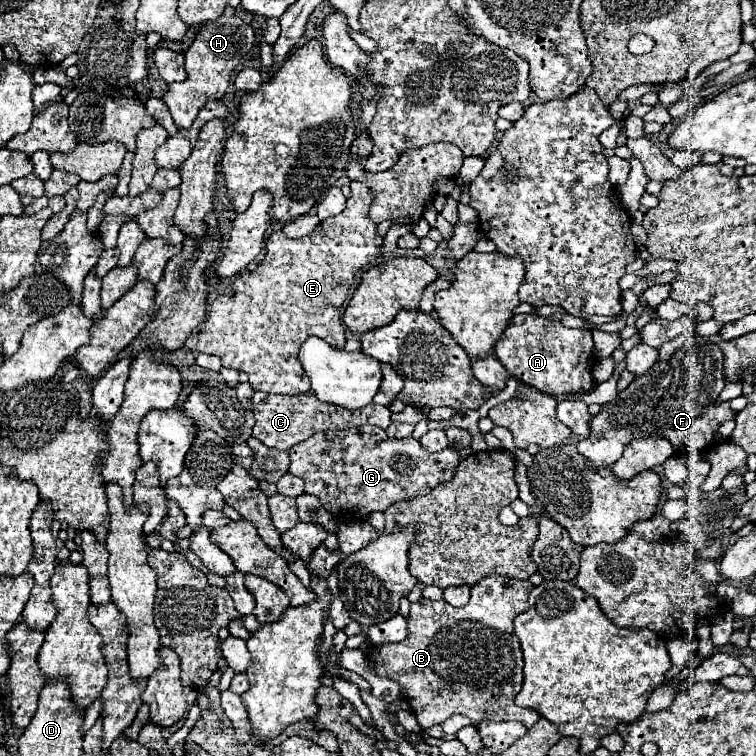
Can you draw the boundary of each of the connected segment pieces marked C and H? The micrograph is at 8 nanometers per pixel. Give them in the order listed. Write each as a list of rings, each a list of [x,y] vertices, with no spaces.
[[[255,391],[253,395],[253,405],[255,405],[255,427],[253,427],[253,435],[267,447],[275,447],[275,449],[289,449],[295,443],[305,441],[307,437],[319,433],[319,431],[327,431],[327,429],[347,429],[347,427],[357,427],[357,425],[377,425],[381,429],[389,427],[389,409],[385,405],[377,405],[377,403],[369,403],[363,409],[355,409],[349,411],[345,407],[333,405],[333,403],[323,403],[319,399],[315,399],[315,395],[311,395],[311,391],[299,393],[299,395],[271,395],[271,393],[263,393],[263,391]]]
[[[223,15],[215,23],[205,23],[203,27],[199,27],[195,41],[185,51],[187,79],[183,83],[171,83],[163,97],[165,105],[171,111],[175,125],[179,129],[189,129],[191,123],[195,121],[199,109],[209,99],[221,99],[225,95],[225,89],[229,85],[235,65],[241,61],[243,55],[247,55],[251,51],[253,43],[255,43],[253,29],[245,21],[241,21],[237,15],[233,15],[233,17]]]

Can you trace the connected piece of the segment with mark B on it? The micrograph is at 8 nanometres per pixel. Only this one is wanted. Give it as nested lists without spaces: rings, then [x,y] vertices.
[[[491,575],[481,579],[471,589],[471,599],[463,607],[453,607],[445,599],[431,601],[421,597],[421,601],[411,603],[409,613],[409,635],[399,643],[387,645],[369,645],[367,649],[367,667],[381,677],[393,679],[401,685],[401,697],[409,703],[411,713],[419,719],[423,729],[431,725],[441,725],[451,715],[465,715],[471,719],[471,725],[483,721],[519,721],[527,729],[539,721],[539,713],[529,707],[515,705],[515,695],[521,691],[523,683],[523,653],[519,639],[513,631],[513,619],[527,611],[527,595],[533,589],[529,579],[511,579],[503,575]]]

